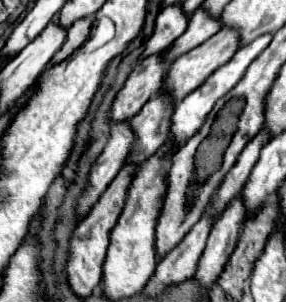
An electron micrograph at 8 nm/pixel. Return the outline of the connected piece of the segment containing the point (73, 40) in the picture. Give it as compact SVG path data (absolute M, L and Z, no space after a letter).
M91 16L73 22L69 26L69 30L67 30L67 40L65 40L63 48L51 58L49 64L59 64L61 60L65 60L65 56L69 56L69 52L73 52L73 48L77 48L77 44L81 44L81 40L85 40L85 36L89 36L89 28L91 26L93 26Z

